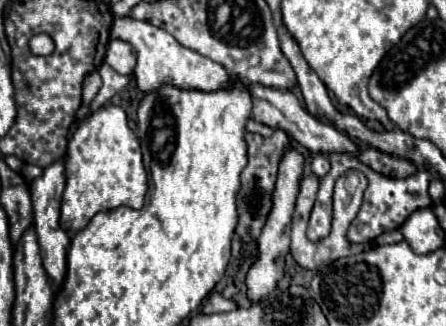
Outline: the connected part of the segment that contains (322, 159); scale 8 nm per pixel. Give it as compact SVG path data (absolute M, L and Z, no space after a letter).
M315 155L311 167L313 167L313 173L317 177L325 177L327 171L329 171L329 157L327 155Z

